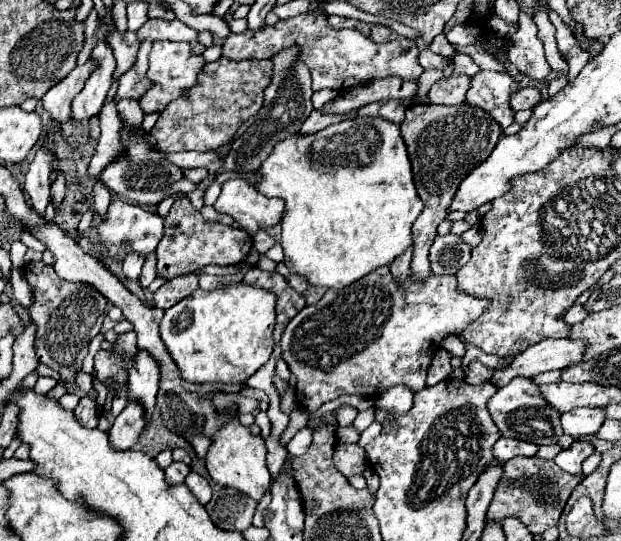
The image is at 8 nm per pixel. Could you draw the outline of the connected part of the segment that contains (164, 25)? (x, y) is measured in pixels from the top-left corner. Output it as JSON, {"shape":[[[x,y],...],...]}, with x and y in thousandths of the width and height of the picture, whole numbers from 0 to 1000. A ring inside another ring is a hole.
{"shape":[[[238,37],[219,63],[225,74],[235,74],[235,70],[242,70],[242,74],[300,74],[309,81],[309,89],[316,96],[329,96],[329,85],[319,81],[319,74],[316,74],[319,59],[303,52],[290,37],[277,37],[277,41]]]}

